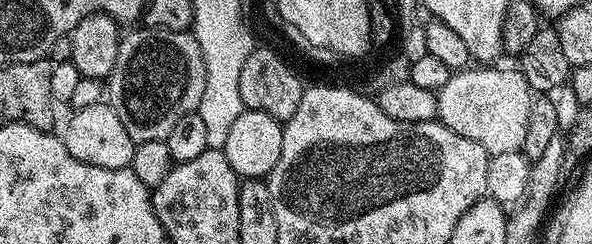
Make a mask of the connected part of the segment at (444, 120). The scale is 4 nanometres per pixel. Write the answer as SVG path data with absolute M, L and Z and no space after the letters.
M457 70L436 95L438 120L446 128L482 144L491 156L514 153L521 149L526 137L527 117L534 91L528 86L525 75L516 70Z

